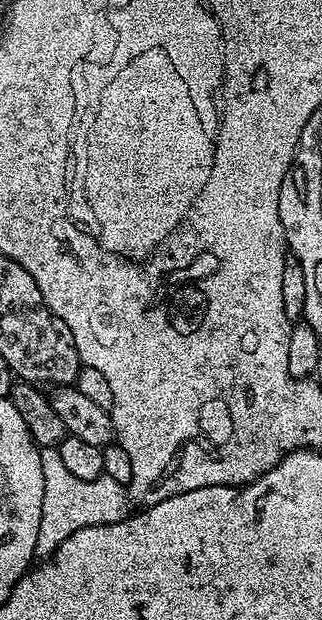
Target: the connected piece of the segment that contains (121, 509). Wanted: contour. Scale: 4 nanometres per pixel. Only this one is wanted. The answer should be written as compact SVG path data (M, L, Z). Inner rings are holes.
M43 447L40 466L44 470L44 506L40 510L40 537L61 538L76 534L88 526L104 526L125 520L128 515L128 492L116 478L103 474L95 480L76 478L64 467L57 447Z

